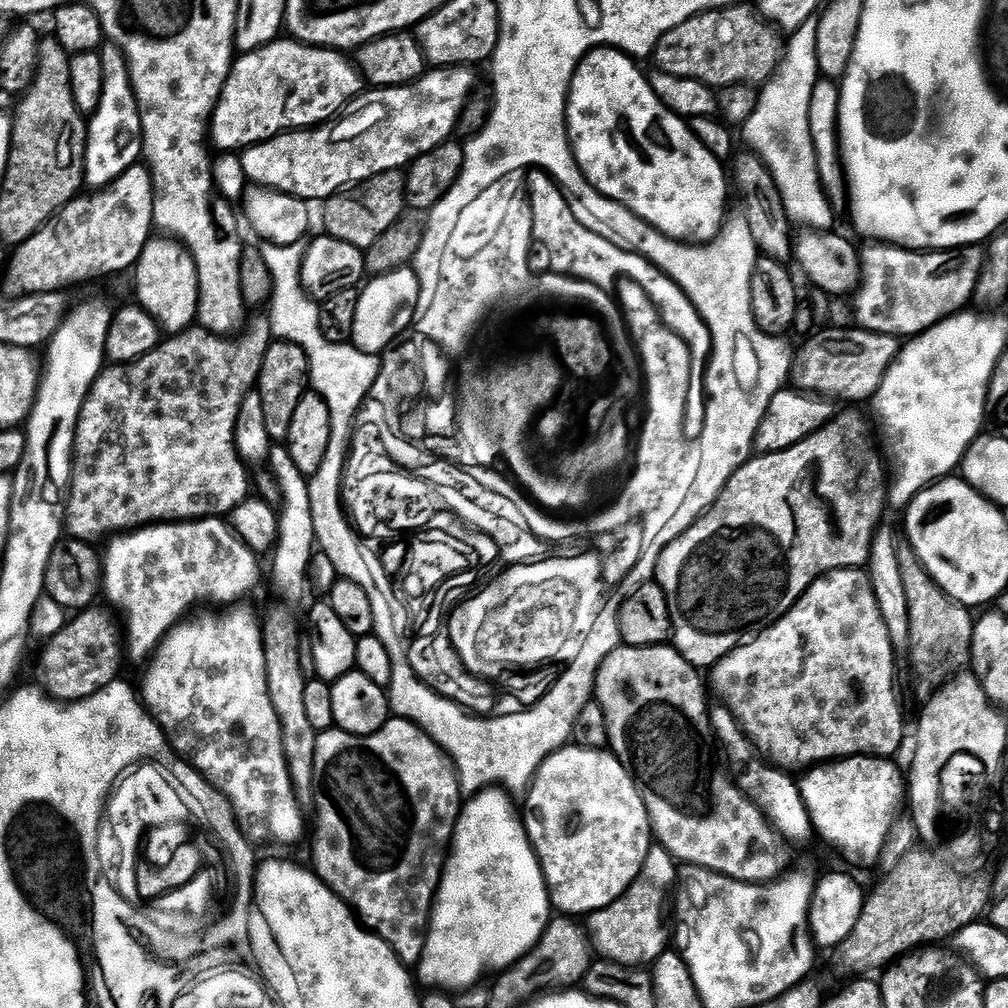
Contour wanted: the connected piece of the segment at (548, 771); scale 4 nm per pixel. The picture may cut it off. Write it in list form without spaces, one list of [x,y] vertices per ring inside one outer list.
[[[579,746],[558,749],[541,762],[526,799],[528,809],[522,813],[522,821],[544,871],[551,907],[560,911],[557,913],[584,918],[609,908],[644,871],[646,858],[654,848],[652,819],[644,805],[644,793],[631,771],[611,751]]]

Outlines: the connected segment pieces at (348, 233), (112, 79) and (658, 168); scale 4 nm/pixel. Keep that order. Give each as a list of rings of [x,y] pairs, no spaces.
[[[400,170],[383,172],[370,177],[362,184],[349,187],[343,192],[337,192],[335,196],[323,201],[323,231],[342,242],[350,242],[350,246],[355,248],[361,250],[371,248],[405,215],[403,212],[406,212],[408,199],[404,177],[405,173]]]
[[[105,43],[101,49],[103,58],[103,96],[99,110],[89,119],[87,162],[85,164],[85,183],[92,190],[103,190],[113,184],[122,174],[131,171],[143,157],[144,135],[141,128],[140,107],[137,106],[136,96],[133,94],[132,80],[129,78],[128,64],[124,60],[123,52],[116,44]]]
[[[601,46],[593,48],[585,55],[584,60],[576,68],[572,76],[572,89],[568,92],[568,139],[572,141],[572,153],[576,155],[576,164],[580,167],[580,173],[588,179],[592,185],[606,198],[618,202],[622,206],[630,209],[638,218],[645,220],[647,224],[652,224],[664,236],[672,240],[681,242],[691,242],[696,246],[711,244],[718,236],[726,224],[726,217],[729,215],[728,209],[728,188],[730,192],[730,176],[724,173],[725,165],[716,157],[711,149],[707,147],[696,136],[695,131],[690,127],[689,121],[676,116],[671,110],[660,101],[658,94],[654,94],[652,81],[647,75],[640,73],[640,68],[635,59],[628,53],[620,51],[618,48]]]

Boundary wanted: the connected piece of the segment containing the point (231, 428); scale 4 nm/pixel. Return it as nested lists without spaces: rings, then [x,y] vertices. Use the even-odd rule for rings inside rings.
[[[267,315],[256,316],[253,320],[251,317],[245,323],[242,331],[235,338],[217,336],[215,332],[208,332],[202,327],[193,326],[157,344],[155,350],[147,352],[141,360],[134,360],[130,364],[112,364],[105,367],[94,381],[89,396],[85,398],[80,421],[77,423],[74,467],[71,469],[70,483],[72,501],[68,504],[68,520],[66,516],[67,535],[78,540],[92,542],[95,541],[95,536],[105,535],[104,537],[107,537],[109,534],[122,534],[127,530],[165,522],[224,518],[233,513],[241,503],[248,500],[250,496],[248,472],[244,469],[245,461],[241,457],[240,449],[236,447],[236,423],[242,402],[248,393],[257,387],[260,372],[264,369],[266,350],[270,350],[272,343],[274,343],[274,337],[271,319]]]

